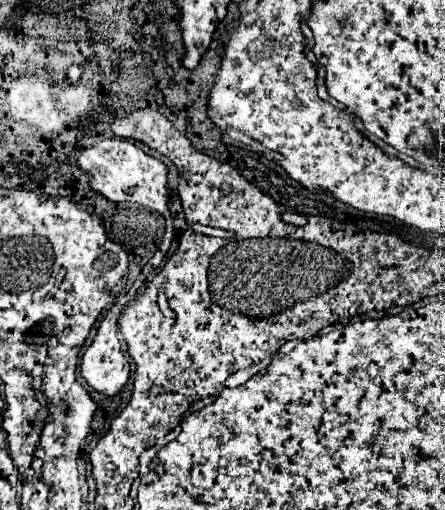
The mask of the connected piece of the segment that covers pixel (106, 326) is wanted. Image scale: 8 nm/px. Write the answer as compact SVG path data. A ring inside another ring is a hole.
M120 311L106 313L106 317L102 319L102 323L98 327L98 333L96 333L92 345L86 349L86 353L82 355L82 363L80 363L80 373L86 379L86 383L106 397L116 397L122 391L122 387L126 385L128 373L130 373L128 361L122 353L122 345L118 341L118 329L116 329L118 315L120 315Z

